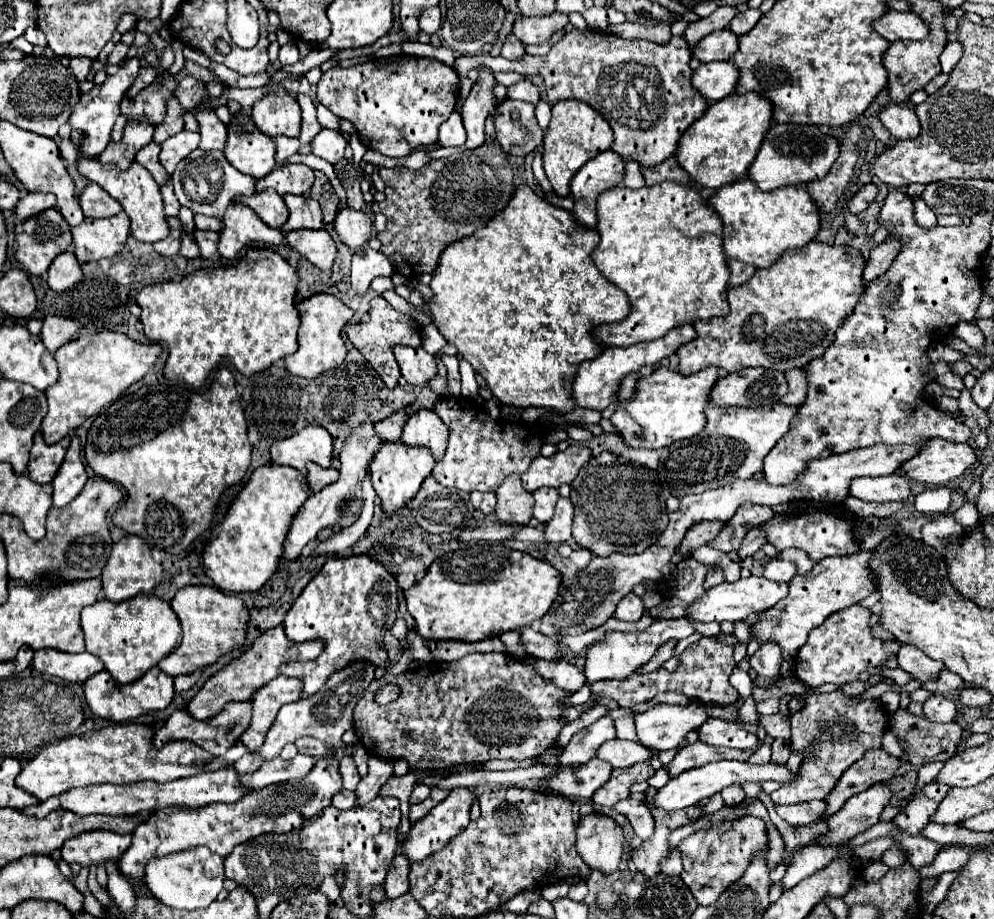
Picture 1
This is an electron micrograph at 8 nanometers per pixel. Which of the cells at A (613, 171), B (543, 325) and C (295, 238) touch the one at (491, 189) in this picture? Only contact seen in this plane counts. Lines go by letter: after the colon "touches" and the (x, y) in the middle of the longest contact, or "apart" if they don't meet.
A: apart
B: touches (474, 232)
C: apart

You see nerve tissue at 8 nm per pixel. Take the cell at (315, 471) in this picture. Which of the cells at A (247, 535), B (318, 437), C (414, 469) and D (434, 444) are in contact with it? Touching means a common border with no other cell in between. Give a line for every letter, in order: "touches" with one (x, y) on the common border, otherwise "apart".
A: touches (308, 484)
B: touches (315, 463)
C: apart
D: apart

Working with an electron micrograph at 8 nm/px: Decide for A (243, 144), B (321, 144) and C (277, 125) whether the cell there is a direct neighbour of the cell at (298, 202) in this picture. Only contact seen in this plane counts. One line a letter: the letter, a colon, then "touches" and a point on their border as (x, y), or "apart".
A: apart
B: apart
C: apart

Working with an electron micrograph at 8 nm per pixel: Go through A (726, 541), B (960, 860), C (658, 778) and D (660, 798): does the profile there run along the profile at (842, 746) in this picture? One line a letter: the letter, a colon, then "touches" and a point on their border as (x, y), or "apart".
A: apart
B: apart
C: apart
D: touches (793, 781)

